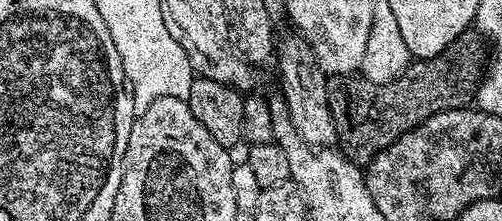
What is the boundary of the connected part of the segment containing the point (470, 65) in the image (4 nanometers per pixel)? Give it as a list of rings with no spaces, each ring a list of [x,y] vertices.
[[[470,30],[451,42],[443,54],[426,60],[414,59],[390,84],[376,84],[360,74],[330,75],[329,105],[340,152],[352,164],[368,166],[391,142],[415,130],[415,126],[427,122],[427,118],[472,105],[486,67],[486,41]]]

